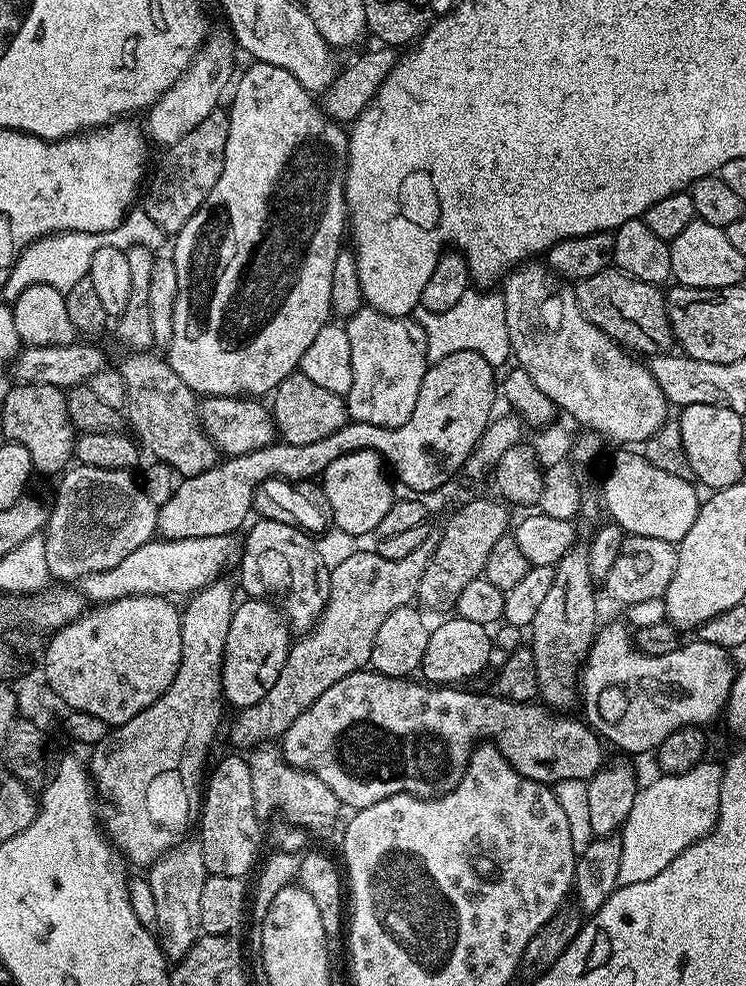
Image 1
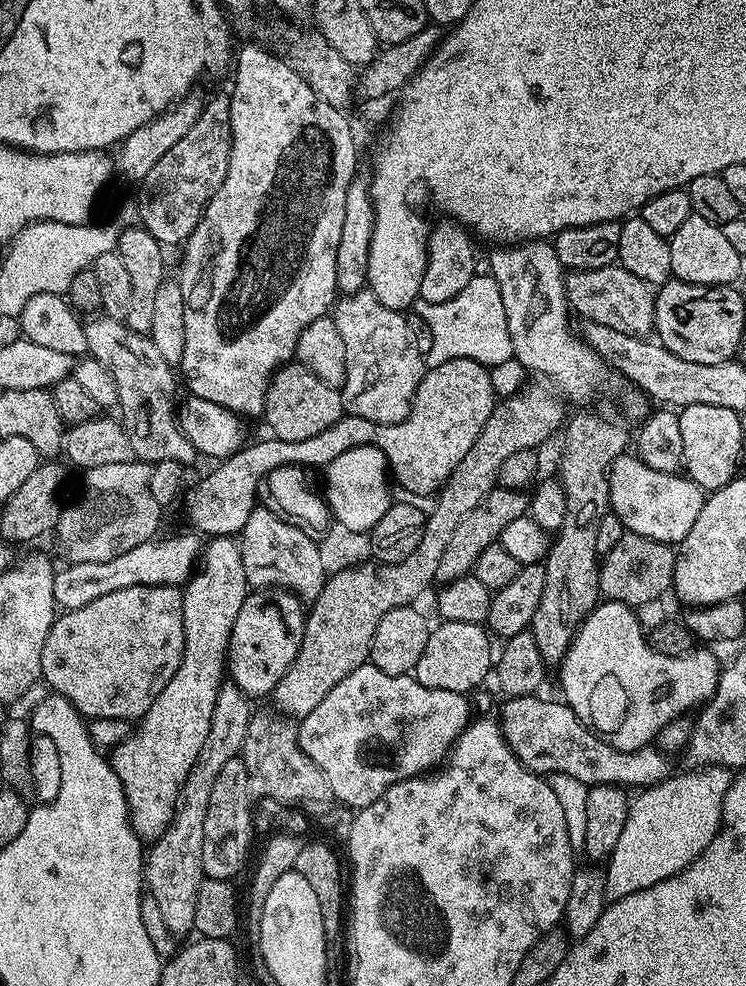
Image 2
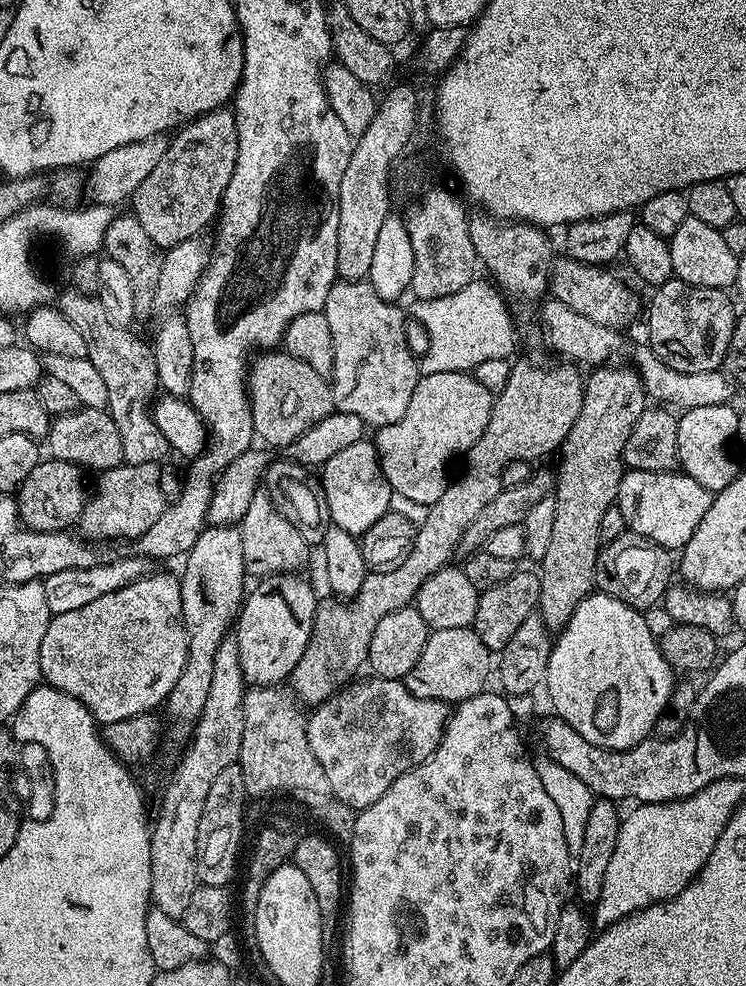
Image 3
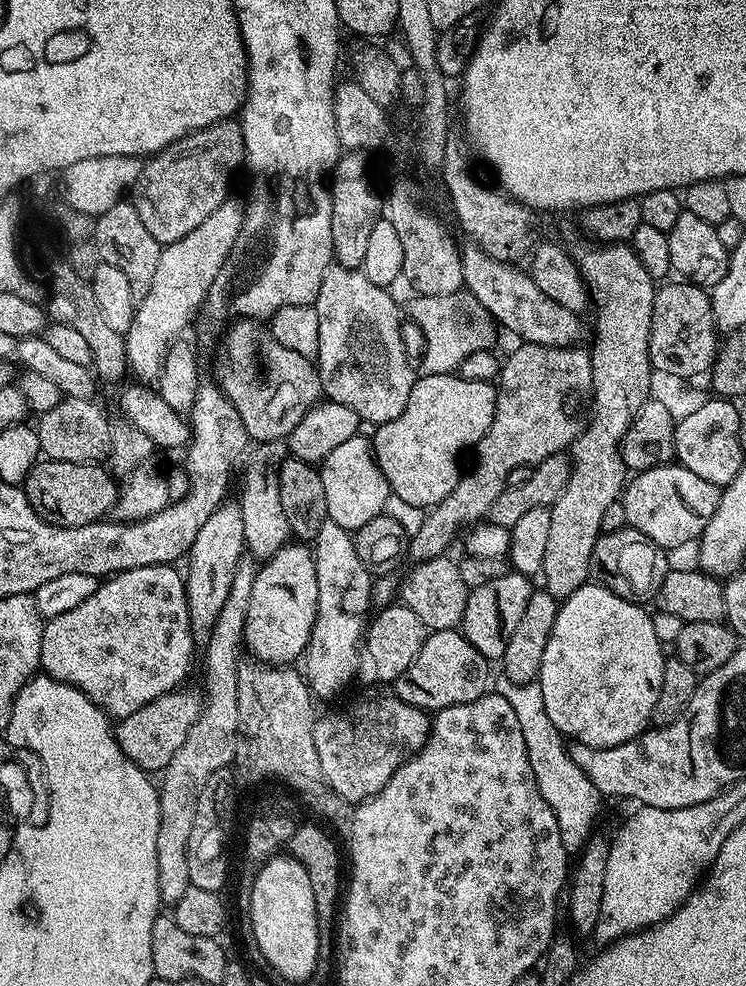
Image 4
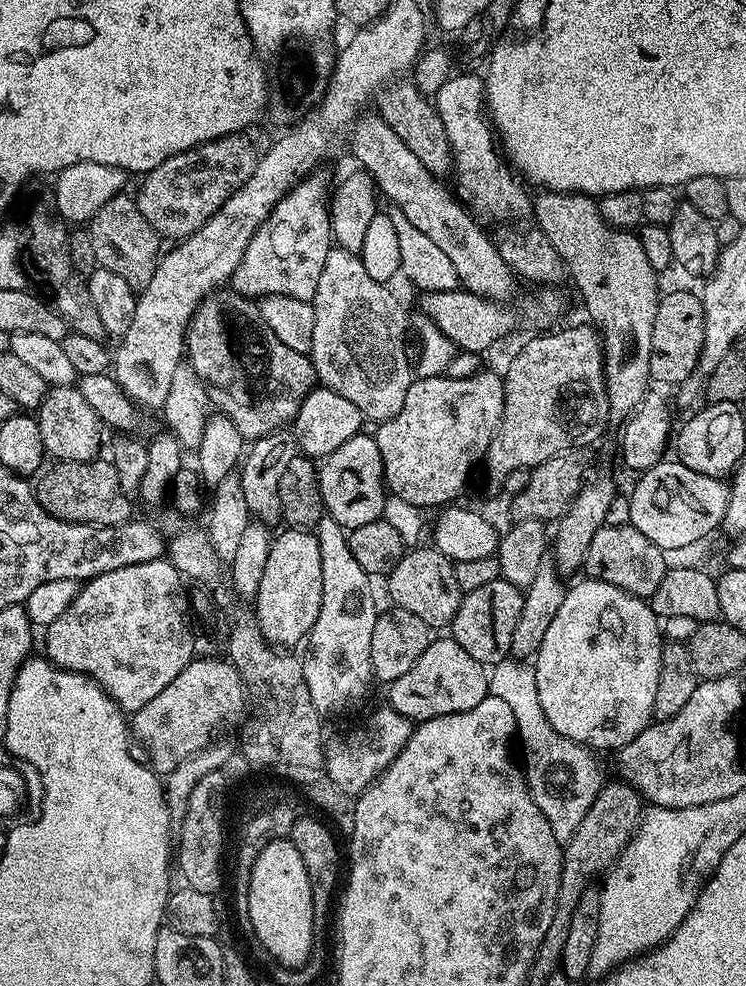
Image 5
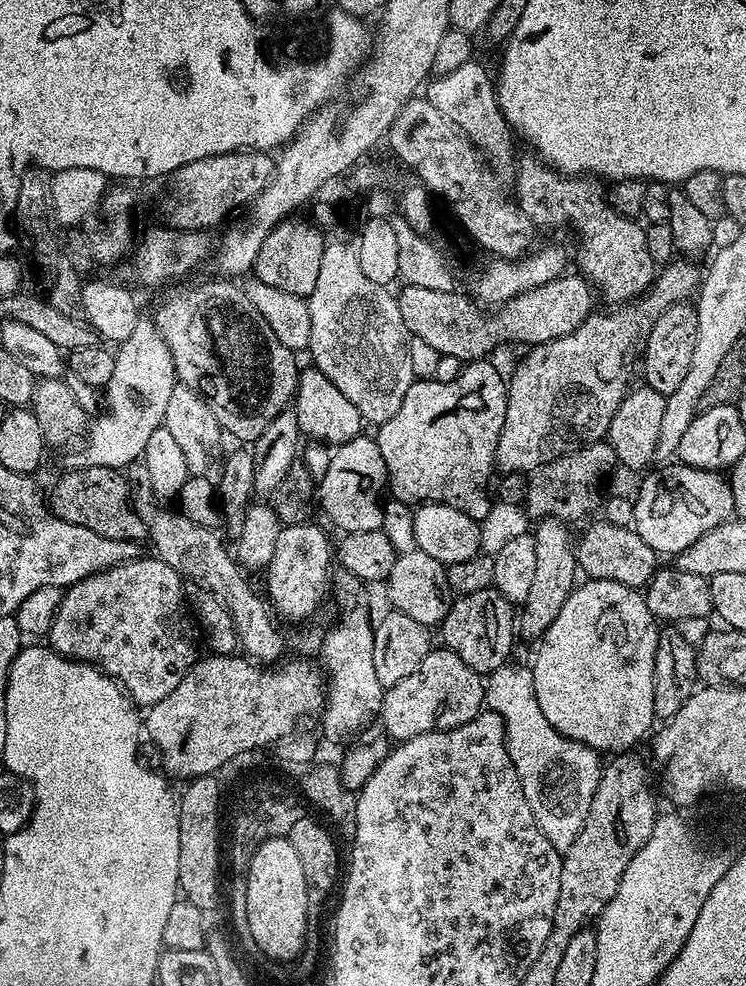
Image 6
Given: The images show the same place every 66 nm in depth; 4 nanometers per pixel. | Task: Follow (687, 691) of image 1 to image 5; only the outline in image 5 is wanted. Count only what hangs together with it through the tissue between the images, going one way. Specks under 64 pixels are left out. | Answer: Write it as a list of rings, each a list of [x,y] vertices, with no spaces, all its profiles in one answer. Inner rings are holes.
[[[581,579],[581,584],[576,584],[565,591],[562,598],[562,606],[558,614],[554,614],[554,622],[546,629],[546,634],[542,634],[542,648],[538,649],[534,657],[534,667],[536,670],[536,681],[538,682],[538,702],[542,702],[542,711],[546,718],[550,718],[550,726],[558,730],[566,738],[574,742],[583,744],[589,750],[596,748],[612,748],[618,750],[622,746],[629,744],[642,730],[653,723],[654,717],[654,694],[658,691],[658,670],[660,669],[660,649],[662,647],[662,624],[661,621],[652,613],[652,605],[647,599],[631,596],[618,586],[610,586],[610,582],[601,580]]]

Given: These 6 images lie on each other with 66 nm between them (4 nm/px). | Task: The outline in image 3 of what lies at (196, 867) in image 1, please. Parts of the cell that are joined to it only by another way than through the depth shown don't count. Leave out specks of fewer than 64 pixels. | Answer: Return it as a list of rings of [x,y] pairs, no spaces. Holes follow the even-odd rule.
[[[229,634],[224,637],[222,646],[218,646],[218,654],[214,654],[214,679],[210,681],[210,694],[206,694],[206,706],[202,710],[202,714],[196,719],[190,739],[187,741],[188,749],[184,752],[184,757],[180,760],[180,765],[176,768],[176,773],[172,776],[172,781],[164,788],[164,798],[160,802],[160,813],[155,813],[154,823],[151,825],[150,831],[152,841],[150,842],[150,870],[152,871],[152,904],[158,910],[163,910],[166,914],[170,914],[170,918],[180,920],[186,914],[186,908],[190,906],[190,898],[194,894],[194,890],[198,886],[198,877],[196,875],[196,855],[200,847],[196,839],[198,838],[198,822],[202,822],[202,806],[206,806],[206,797],[210,795],[210,786],[214,782],[214,778],[218,778],[218,774],[222,774],[222,770],[226,770],[226,766],[237,763],[242,746],[242,730],[244,729],[244,693],[246,691],[246,681],[242,674],[242,662],[238,658],[238,642],[235,635]]]

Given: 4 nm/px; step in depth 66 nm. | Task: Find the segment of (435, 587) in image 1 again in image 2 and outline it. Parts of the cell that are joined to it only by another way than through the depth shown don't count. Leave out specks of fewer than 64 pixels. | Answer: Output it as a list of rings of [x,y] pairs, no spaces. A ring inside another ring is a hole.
[[[495,487],[477,508],[470,510],[462,522],[458,522],[458,530],[454,530],[454,538],[450,538],[446,550],[442,553],[442,562],[438,562],[438,574],[436,580],[441,585],[448,585],[452,580],[469,575],[475,569],[478,562],[478,554],[486,550],[486,546],[499,541],[502,530],[514,522],[514,518],[522,518],[529,515],[530,496],[527,491],[519,488]]]

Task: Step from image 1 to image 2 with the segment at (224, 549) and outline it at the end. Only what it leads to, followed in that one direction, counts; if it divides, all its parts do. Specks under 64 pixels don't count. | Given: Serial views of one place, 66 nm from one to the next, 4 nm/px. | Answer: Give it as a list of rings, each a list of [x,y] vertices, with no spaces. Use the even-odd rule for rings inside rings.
[[[191,535],[174,536],[170,540],[153,538],[142,542],[142,546],[134,546],[134,550],[126,550],[126,554],[118,554],[118,558],[110,558],[106,562],[65,563],[64,569],[61,567],[54,578],[57,609],[65,612],[78,610],[82,606],[87,606],[89,602],[102,598],[102,594],[114,594],[114,590],[130,590],[130,586],[187,584],[198,567],[198,557],[202,552],[201,537]]]

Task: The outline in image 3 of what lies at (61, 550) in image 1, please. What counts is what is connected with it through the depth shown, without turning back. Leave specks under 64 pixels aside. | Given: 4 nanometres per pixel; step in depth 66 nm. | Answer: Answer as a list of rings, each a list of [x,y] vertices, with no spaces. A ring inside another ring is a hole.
[[[159,463],[151,464],[119,464],[117,468],[111,468],[99,473],[100,485],[88,497],[88,503],[84,505],[78,521],[78,528],[89,541],[116,540],[119,536],[125,536],[128,542],[134,542],[154,522],[158,522],[158,514],[162,514],[166,507],[166,501],[160,485]]]

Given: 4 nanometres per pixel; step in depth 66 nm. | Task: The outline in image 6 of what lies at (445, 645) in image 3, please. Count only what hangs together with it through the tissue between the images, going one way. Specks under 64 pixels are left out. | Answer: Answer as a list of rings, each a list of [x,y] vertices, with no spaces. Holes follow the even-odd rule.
[[[436,646],[422,658],[422,666],[418,666],[414,674],[386,689],[379,719],[384,720],[387,735],[399,742],[423,732],[457,728],[470,722],[482,711],[485,700],[486,684],[481,673],[470,670],[470,666],[450,649]]]

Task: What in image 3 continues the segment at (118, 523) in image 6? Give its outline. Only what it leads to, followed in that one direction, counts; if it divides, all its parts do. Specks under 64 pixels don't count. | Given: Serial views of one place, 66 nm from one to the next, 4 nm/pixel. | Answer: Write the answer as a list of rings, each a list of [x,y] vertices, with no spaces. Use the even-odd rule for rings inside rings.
[[[41,459],[18,493],[18,519],[25,528],[35,532],[63,532],[79,521],[88,503],[89,489],[84,489],[81,469],[65,460]]]

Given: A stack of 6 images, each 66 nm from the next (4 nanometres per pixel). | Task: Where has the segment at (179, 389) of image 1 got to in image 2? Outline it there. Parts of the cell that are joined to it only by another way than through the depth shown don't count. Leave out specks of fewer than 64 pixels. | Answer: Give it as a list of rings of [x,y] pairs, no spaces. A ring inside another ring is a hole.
[[[103,314],[85,319],[84,329],[87,355],[106,366],[110,378],[114,378],[114,386],[118,386],[118,419],[126,430],[126,438],[130,438],[133,457],[145,462],[173,460],[185,466],[191,465],[198,453],[184,437],[178,423],[178,376],[173,365],[158,354],[158,346],[154,346],[151,335],[130,330],[125,321]]]

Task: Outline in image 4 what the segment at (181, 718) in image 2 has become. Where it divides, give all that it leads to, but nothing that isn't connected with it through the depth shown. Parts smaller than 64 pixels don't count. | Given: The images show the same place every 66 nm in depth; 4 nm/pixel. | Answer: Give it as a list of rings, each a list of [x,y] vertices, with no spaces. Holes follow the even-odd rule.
[[[224,502],[218,510],[214,510],[214,514],[210,514],[210,518],[206,518],[206,523],[202,526],[202,530],[198,530],[198,538],[194,538],[192,549],[188,551],[186,557],[186,565],[188,564],[188,572],[186,568],[188,617],[192,623],[193,633],[197,637],[207,637],[218,622],[218,616],[222,614],[226,596],[230,594],[230,588],[234,582],[236,567],[238,566],[240,557],[245,555],[245,552],[246,545],[244,542],[244,531],[242,530],[242,510],[239,503],[232,502],[230,504],[230,502]]]

